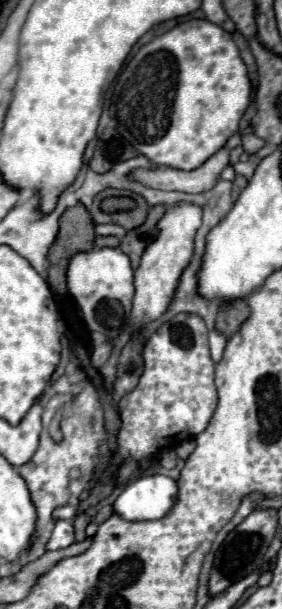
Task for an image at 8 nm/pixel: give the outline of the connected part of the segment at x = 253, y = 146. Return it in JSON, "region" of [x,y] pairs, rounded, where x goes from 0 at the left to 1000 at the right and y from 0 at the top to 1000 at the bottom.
{"region":[[[872,220],[872,223],[858,223],[858,243],[865,243],[865,250],[879,250],[879,253],[908,253],[929,240],[936,240],[936,230],[922,230],[915,223],[901,223],[901,220]]]}

